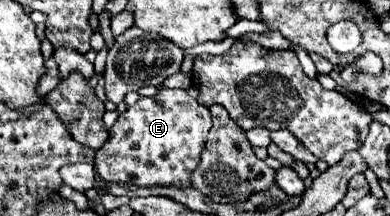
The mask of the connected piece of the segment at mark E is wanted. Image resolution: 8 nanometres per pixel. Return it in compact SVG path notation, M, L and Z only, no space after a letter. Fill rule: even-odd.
M161 88L153 98L139 98L111 128L111 142L97 150L95 170L109 184L191 188L191 172L211 130L211 112L185 90Z

